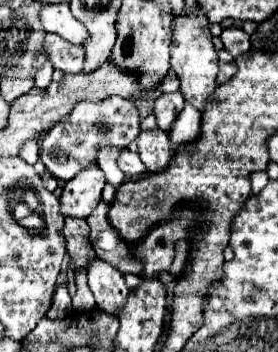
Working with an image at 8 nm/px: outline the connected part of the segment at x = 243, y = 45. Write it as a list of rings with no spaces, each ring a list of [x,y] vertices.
[[[225,28],[225,30],[221,32],[221,40],[223,40],[223,44],[225,44],[225,50],[227,50],[233,58],[241,56],[243,52],[247,52],[247,50],[251,48],[249,34],[245,34],[245,32],[239,30],[239,28]]]

